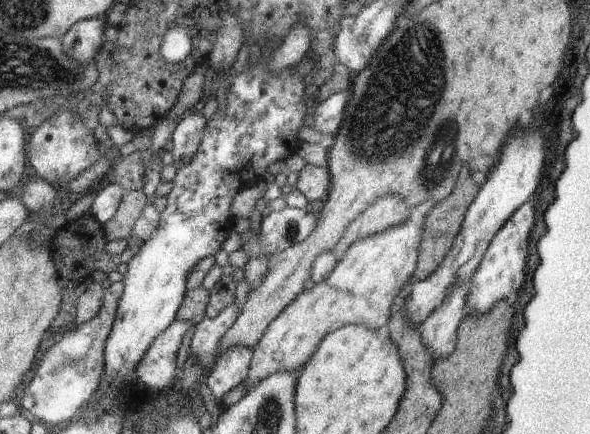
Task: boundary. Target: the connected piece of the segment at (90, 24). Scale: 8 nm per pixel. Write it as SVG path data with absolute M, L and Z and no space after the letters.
M102 16L77 21L60 39L63 53L77 63L93 61L105 42L106 25L106 18Z

